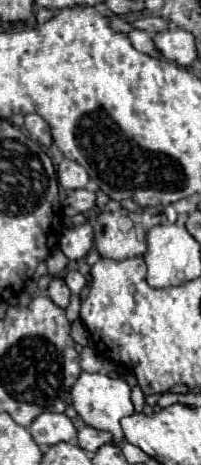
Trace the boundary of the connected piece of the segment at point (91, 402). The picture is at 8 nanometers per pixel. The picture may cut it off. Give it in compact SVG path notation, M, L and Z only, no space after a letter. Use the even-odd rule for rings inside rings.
M82 372L80 378L76 380L76 384L72 386L72 406L74 410L82 416L82 420L96 428L96 430L104 430L112 434L112 442L118 446L120 442L124 442L124 432L120 426L120 420L124 416L132 416L134 414L134 406L130 400L130 386L120 380L120 378L110 378L106 374L88 374Z

